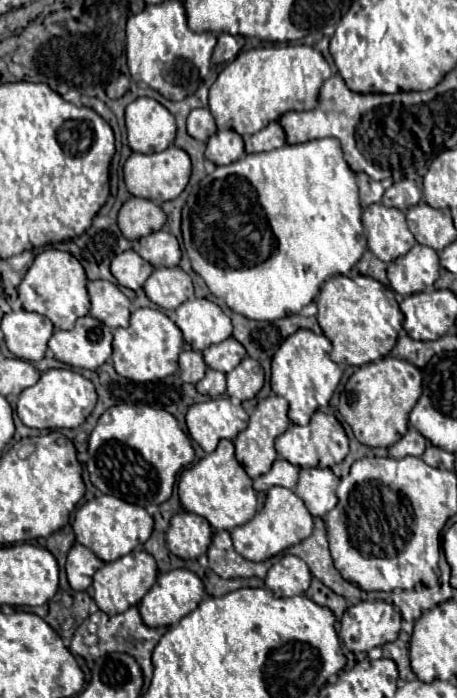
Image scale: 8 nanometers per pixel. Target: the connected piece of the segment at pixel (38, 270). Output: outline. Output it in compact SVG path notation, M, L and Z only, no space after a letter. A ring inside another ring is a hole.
M49 248L43 250L33 260L17 292L25 310L47 316L59 330L71 330L77 318L89 314L89 296L85 286L87 286L87 276L81 262L77 262L77 258L73 258L73 254L69 252Z

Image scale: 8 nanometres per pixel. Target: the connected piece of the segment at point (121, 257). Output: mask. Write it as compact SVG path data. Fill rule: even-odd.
M127 250L123 254L117 254L111 262L111 274L117 278L119 286L137 290L145 284L145 280L151 276L153 266L145 262L135 250Z

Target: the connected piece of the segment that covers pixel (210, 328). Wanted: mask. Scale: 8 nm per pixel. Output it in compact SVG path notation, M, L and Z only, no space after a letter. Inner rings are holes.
M187 300L175 310L175 314L175 324L193 350L205 350L207 346L219 344L231 336L231 320L211 300Z

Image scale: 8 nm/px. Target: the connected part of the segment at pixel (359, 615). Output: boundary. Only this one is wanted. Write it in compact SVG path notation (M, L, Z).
M365 600L347 608L339 622L339 640L351 652L369 652L375 646L383 646L387 642L397 640L401 630L401 614L385 600Z

